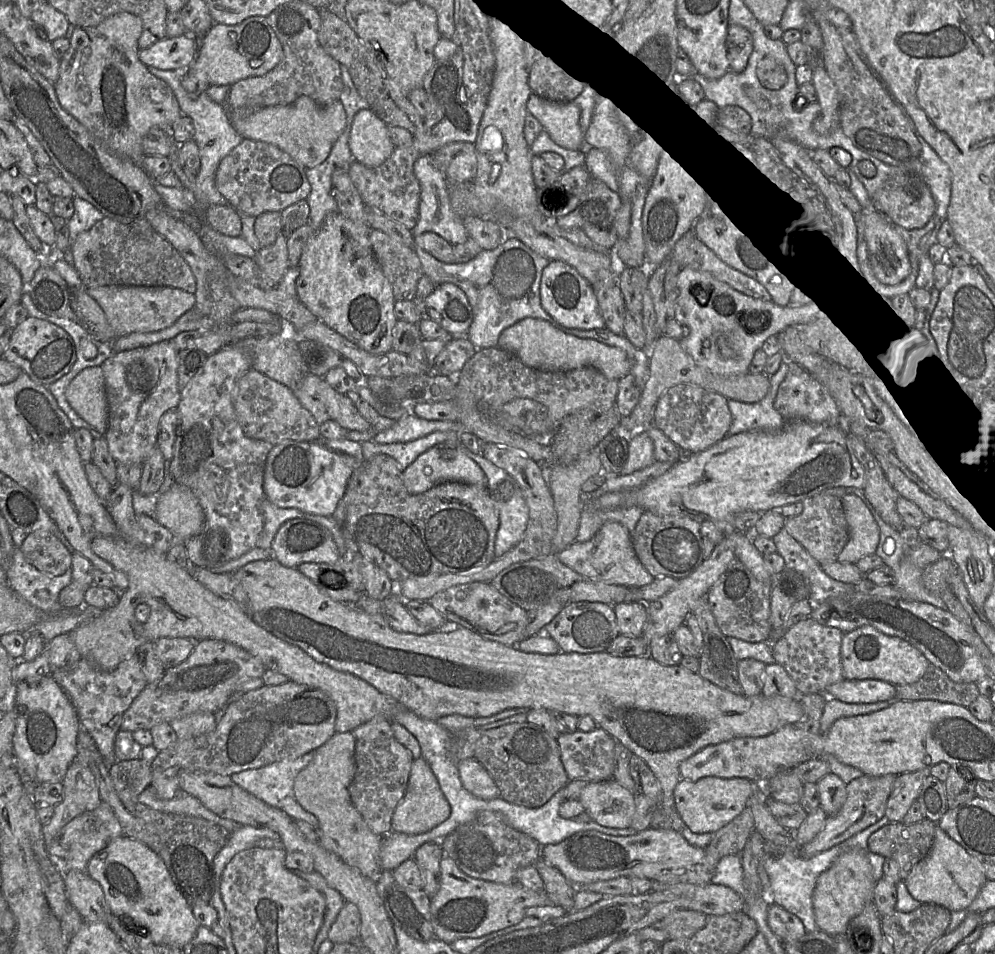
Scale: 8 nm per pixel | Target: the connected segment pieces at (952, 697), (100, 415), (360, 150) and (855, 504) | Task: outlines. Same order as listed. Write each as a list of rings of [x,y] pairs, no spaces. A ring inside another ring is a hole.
[[[930,663],[918,681],[896,686],[895,700],[937,700],[968,707],[979,694],[977,683],[955,682]]]
[[[100,366],[82,370],[68,385],[65,396],[70,406],[100,434],[108,427],[108,402]]]
[[[362,109],[354,117],[349,147],[355,160],[376,167],[391,155],[395,145],[389,126],[372,109]]]
[[[851,492],[843,496],[842,502],[849,525],[849,540],[837,560],[856,564],[861,558],[876,553],[880,528],[865,498]]]

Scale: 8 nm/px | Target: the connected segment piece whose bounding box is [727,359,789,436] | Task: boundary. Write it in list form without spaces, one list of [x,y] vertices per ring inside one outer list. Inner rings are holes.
[[[788,359],[783,361],[778,371],[770,377],[770,388],[763,399],[758,402],[743,402],[728,399],[732,414],[732,424],[727,436],[763,430],[777,432],[784,428],[786,421],[775,408],[775,399],[782,381],[789,370]]]

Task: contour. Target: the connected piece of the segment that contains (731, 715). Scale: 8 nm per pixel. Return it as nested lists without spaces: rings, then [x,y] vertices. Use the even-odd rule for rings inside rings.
[[[275,558],[251,562],[238,569],[237,573],[239,573],[239,579],[249,599],[249,616],[256,624],[277,638],[301,648],[315,661],[326,664],[335,670],[347,672],[361,678],[379,692],[392,697],[407,710],[423,719],[437,721],[439,718],[453,714],[467,717],[486,717],[509,708],[525,708],[527,710],[540,709],[549,712],[560,711],[577,717],[584,715],[591,716],[598,727],[604,729],[617,742],[623,744],[632,754],[640,757],[648,765],[661,785],[662,799],[660,806],[662,809],[664,807],[670,807],[673,810],[674,808],[674,789],[681,780],[679,766],[682,761],[709,745],[715,745],[741,737],[764,737],[785,725],[796,724],[804,717],[804,709],[799,698],[792,699],[783,696],[765,697],[762,694],[758,696],[736,695],[710,683],[702,678],[699,673],[690,672],[680,665],[662,665],[648,654],[643,656],[619,657],[613,656],[606,651],[596,653],[560,652],[553,655],[525,653],[513,647],[504,646],[500,643],[484,639],[475,632],[460,627],[453,622],[447,622],[442,629],[424,635],[398,632],[392,629],[381,615],[367,614],[356,609],[352,605],[353,603],[338,602],[331,599],[322,593],[309,578],[299,572],[297,567],[285,567]]]

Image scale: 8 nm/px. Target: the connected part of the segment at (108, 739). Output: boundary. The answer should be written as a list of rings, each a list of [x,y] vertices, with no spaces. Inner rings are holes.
[[[138,654],[124,660],[112,671],[102,671],[81,658],[71,670],[51,671],[51,676],[69,696],[82,728],[93,737],[105,761],[108,764],[116,762],[115,738],[120,730],[123,715],[147,686]]]

